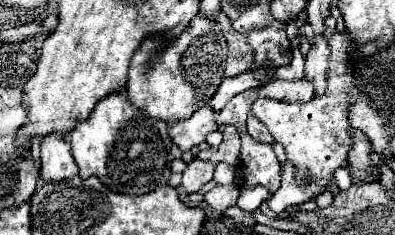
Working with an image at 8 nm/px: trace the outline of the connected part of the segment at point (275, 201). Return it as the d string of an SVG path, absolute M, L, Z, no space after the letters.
M335 33L329 39L329 83L323 97L315 97L309 103L281 103L259 97L251 105L253 115L267 125L273 139L281 143L287 153L287 161L281 167L281 187L267 201L267 205L275 213L283 213L287 207L315 199L325 187L335 185L333 173L339 167L347 165L349 147L353 147L349 135L349 131L353 129L349 125L349 99L353 99L353 69L349 63L349 45L349 39L345 39L341 33Z

